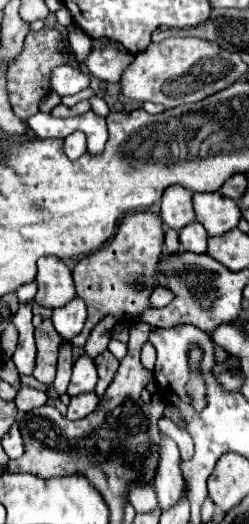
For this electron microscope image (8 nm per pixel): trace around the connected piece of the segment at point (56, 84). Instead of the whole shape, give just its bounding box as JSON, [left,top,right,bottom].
[51,65,91,97]

